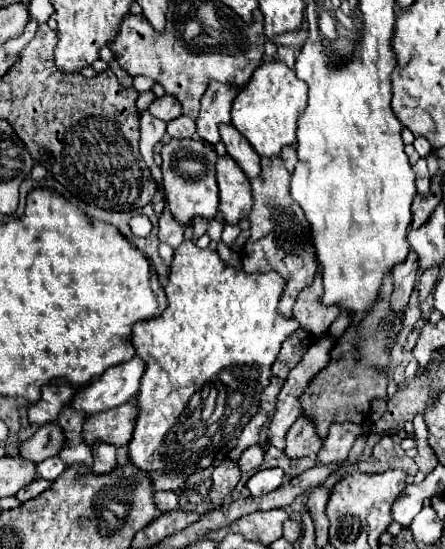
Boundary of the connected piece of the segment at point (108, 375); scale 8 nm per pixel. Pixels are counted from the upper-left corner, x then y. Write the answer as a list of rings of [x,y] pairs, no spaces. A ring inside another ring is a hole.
[[[134,356],[124,364],[116,364],[108,368],[96,382],[82,388],[74,396],[72,406],[92,416],[102,410],[126,404],[132,400],[132,396],[136,396],[142,374],[144,374],[144,362],[140,360],[140,356]]]

